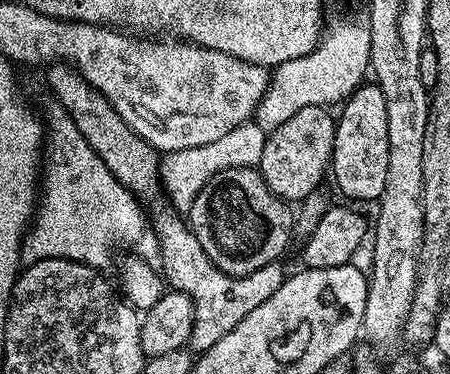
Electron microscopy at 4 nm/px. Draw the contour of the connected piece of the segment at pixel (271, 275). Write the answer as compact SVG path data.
M59 61L47 71L50 72L47 73L46 79L50 82L51 93L54 94L51 96L60 105L64 105L64 109L68 109L72 121L76 121L76 129L80 129L81 135L84 136L84 141L88 141L88 145L92 145L92 149L96 149L96 153L102 158L104 165L108 165L108 169L112 169L116 179L129 191L133 191L143 204L148 205L148 219L152 224L152 231L154 227L155 237L158 238L158 255L162 258L161 274L173 290L183 291L194 306L189 350L201 353L212 349L212 345L216 345L216 341L220 341L220 337L224 337L224 333L232 333L232 329L236 329L236 325L240 325L240 321L244 321L244 317L248 317L248 313L252 313L252 309L256 309L263 301L268 301L268 297L272 297L272 293L276 293L276 289L280 289L280 285L287 277L287 272L282 271L283 264L276 262L260 265L260 269L247 275L229 275L221 271L210 260L208 253L204 253L204 245L200 245L200 241L196 241L196 233L190 230L187 220L168 202L159 178L159 152L155 151L152 145L148 145L148 141L144 141L144 137L136 134L123 121L120 113L116 113L114 106L69 63Z

